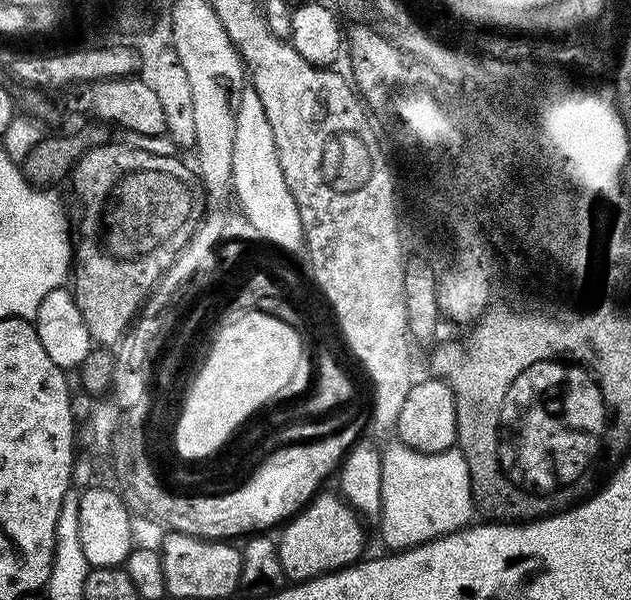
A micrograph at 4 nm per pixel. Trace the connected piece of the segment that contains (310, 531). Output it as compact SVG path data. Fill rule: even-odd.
M341 494L315 495L281 528L282 536L277 536L276 539L280 565L287 580L317 579L319 575L340 571L359 562L363 558L362 550L366 547L366 531L362 528L361 521L363 522L359 512Z

